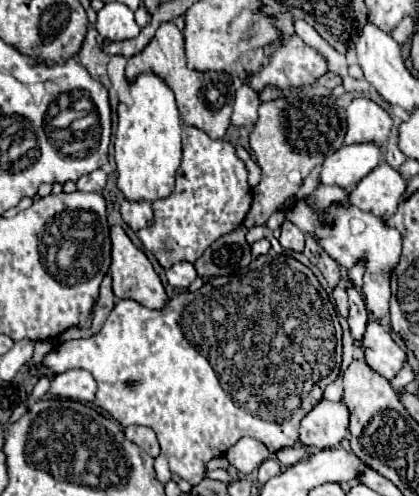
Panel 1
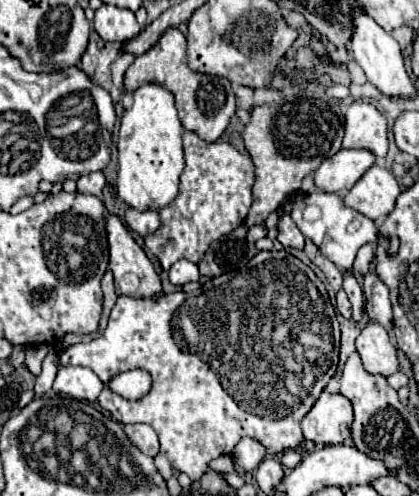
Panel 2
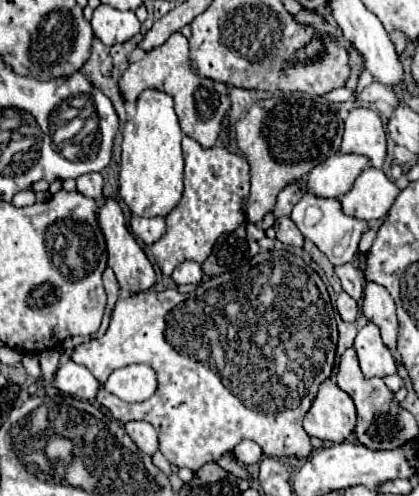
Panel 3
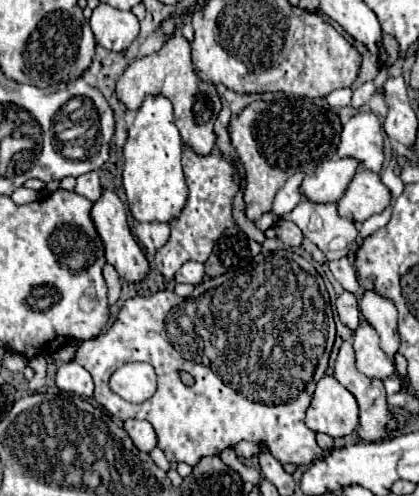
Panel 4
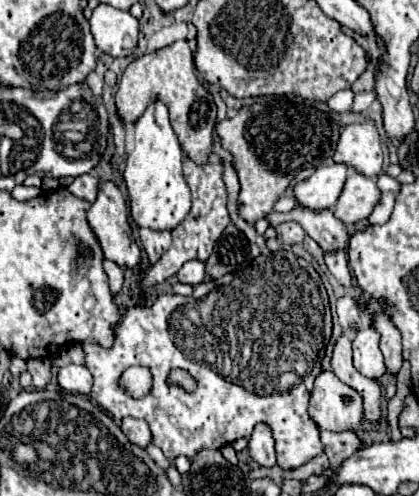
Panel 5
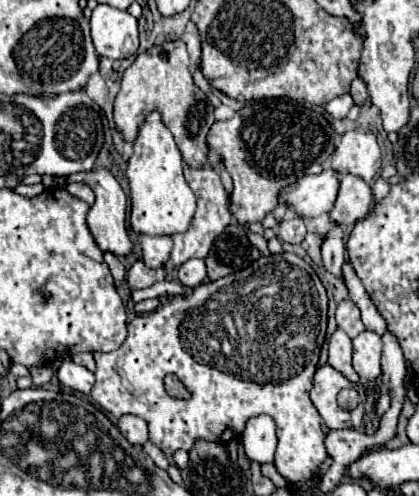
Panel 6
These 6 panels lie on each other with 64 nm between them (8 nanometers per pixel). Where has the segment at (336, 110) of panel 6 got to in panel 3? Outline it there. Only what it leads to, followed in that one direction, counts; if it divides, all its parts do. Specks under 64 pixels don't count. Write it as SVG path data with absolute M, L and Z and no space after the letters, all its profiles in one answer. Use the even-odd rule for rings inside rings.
M336 88L336 90L332 90L332 92L328 92L328 94L326 94L326 100L340 104L340 102L352 100L352 92L350 92L348 88Z

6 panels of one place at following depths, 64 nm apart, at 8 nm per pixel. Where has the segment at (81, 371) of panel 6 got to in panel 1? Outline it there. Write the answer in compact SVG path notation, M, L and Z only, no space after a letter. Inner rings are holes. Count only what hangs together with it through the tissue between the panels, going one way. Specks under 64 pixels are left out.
M72 368L68 372L54 376L50 392L56 396L62 396L62 398L92 402L96 396L96 380L88 370Z

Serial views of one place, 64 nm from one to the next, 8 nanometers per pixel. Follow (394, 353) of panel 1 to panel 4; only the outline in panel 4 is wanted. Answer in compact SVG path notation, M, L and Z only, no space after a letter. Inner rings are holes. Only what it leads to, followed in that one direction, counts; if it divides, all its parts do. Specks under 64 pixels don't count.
M364 324L354 334L354 352L356 352L356 368L368 378L388 378L394 374L394 364L380 348L380 336L370 326Z

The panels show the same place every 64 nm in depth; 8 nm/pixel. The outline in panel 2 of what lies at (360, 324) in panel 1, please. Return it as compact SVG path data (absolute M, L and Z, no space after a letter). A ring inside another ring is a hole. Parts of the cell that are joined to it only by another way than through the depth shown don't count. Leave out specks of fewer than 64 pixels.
M350 270L344 272L344 292L348 294L348 298L352 302L352 308L354 308L352 320L358 322L362 318L362 312L364 312L364 294L362 294L360 282L354 278L354 274Z

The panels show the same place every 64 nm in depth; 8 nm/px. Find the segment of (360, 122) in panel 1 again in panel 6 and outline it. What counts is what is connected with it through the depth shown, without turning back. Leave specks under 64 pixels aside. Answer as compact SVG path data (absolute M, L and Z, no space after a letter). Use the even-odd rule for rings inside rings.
M350 130L340 138L330 166L334 172L354 174L364 182L372 182L380 172L380 164L382 162L376 136L362 130Z

